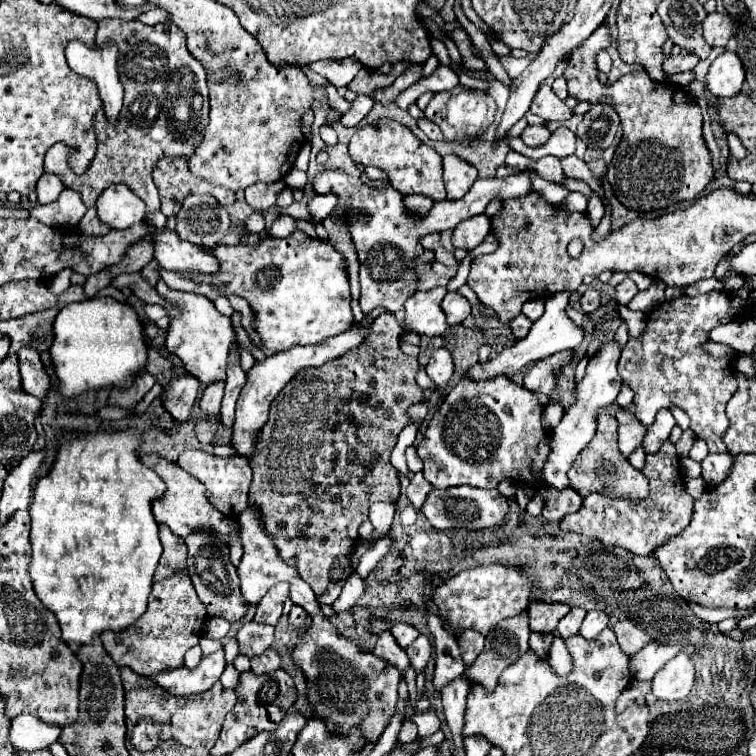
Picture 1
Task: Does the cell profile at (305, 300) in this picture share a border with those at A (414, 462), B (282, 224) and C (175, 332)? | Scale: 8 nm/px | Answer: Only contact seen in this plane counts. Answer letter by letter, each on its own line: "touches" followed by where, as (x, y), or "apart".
A: apart
B: touches (282, 237)
C: touches (185, 291)

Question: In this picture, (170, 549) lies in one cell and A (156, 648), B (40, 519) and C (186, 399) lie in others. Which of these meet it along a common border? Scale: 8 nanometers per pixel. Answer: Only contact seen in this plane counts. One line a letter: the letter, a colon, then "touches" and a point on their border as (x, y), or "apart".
A: touches (170, 575)
B: touches (161, 552)
C: apart

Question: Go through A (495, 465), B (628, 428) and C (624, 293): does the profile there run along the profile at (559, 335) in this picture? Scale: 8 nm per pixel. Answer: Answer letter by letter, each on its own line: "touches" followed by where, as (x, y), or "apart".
A: touches (486, 378)
B: apart
C: apart

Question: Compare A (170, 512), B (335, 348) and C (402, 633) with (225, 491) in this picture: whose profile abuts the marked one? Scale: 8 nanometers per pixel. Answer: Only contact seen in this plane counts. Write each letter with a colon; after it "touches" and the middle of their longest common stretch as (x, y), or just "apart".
A: touches (205, 491)
B: touches (242, 456)
C: apart

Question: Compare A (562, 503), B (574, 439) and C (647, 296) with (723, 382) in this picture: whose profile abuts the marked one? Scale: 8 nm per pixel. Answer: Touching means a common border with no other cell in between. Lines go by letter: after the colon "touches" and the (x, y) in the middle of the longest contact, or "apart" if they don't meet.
A: apart
B: touches (617, 368)
C: touches (656, 306)

